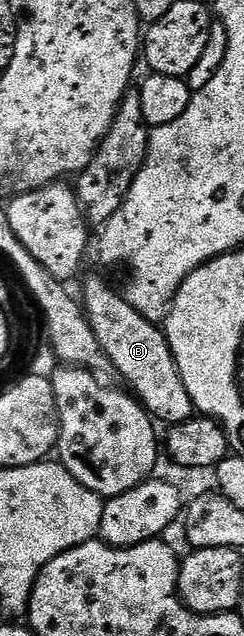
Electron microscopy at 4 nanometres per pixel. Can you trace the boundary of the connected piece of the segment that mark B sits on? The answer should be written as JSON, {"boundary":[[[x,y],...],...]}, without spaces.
{"boundary":[[[97,274],[91,275],[82,284],[79,298],[85,318],[95,332],[95,340],[99,340],[109,358],[110,367],[121,373],[122,380],[126,382],[124,385],[150,415],[158,423],[165,422],[169,426],[194,417],[193,401],[187,392],[187,384],[183,384],[183,376],[179,376],[164,329],[158,323],[147,320],[130,304],[124,293],[117,291],[116,294]]]}

